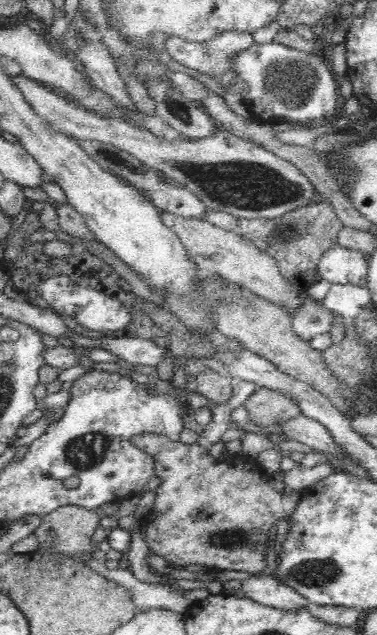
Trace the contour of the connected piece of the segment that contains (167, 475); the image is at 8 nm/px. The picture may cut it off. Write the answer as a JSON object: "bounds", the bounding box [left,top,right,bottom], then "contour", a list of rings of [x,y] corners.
{"bounds":[131,432,300,574],"contour":[[[141,432],[131,438],[131,441],[133,445],[139,447],[139,450],[155,455],[155,476],[161,480],[156,489],[152,509],[142,520],[150,552],[165,558],[172,567],[202,564],[205,567],[216,567],[220,571],[263,574],[267,564],[265,550],[269,543],[268,533],[279,520],[289,518],[300,499],[299,491],[293,490],[289,493],[276,491],[269,485],[270,475],[263,470],[261,472],[257,462],[253,470],[253,462],[249,458],[243,458],[243,462],[239,460],[239,466],[233,464],[233,456],[215,459],[209,444],[183,444],[180,441],[171,441],[167,436],[155,432]]]}

